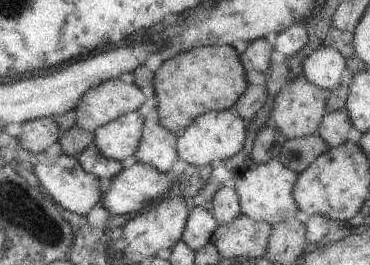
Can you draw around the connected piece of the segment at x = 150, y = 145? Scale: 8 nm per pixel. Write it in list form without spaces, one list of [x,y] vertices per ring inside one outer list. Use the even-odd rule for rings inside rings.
[[[156,106],[148,111],[144,117],[144,125],[140,134],[140,141],[136,151],[130,157],[120,162],[122,168],[126,168],[132,163],[142,163],[152,167],[158,173],[170,171],[170,166],[177,160],[175,151],[175,141],[177,136],[170,131],[166,131],[160,121]]]

